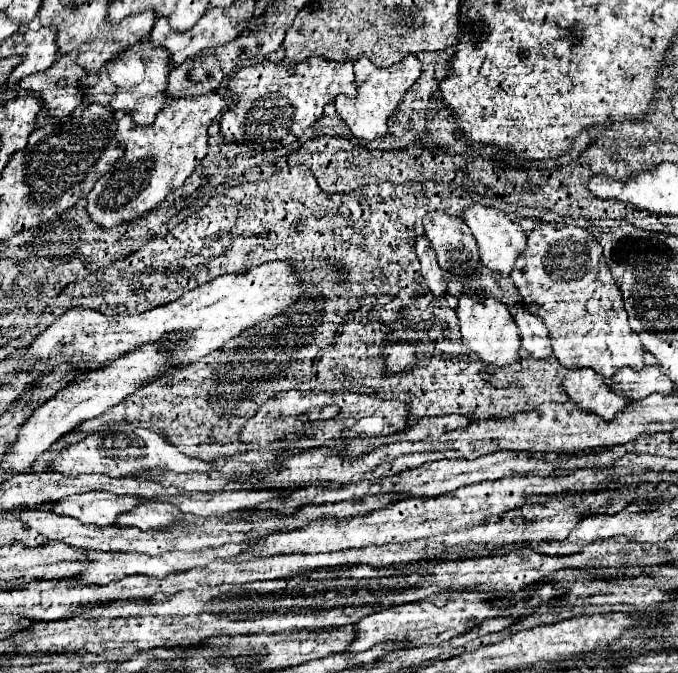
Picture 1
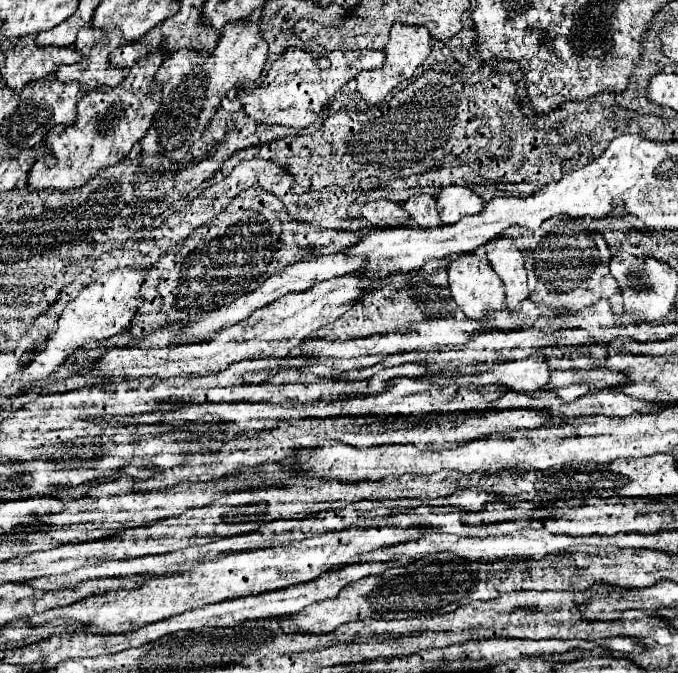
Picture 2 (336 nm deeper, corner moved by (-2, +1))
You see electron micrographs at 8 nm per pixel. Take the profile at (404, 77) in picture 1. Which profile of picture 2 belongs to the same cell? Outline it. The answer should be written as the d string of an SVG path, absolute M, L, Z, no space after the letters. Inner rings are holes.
M395 23L391 29L391 39L385 47L387 59L385 59L383 67L379 71L359 73L353 79L357 85L357 93L361 93L361 97L365 97L365 101L369 101L369 105L385 105L387 107L387 99L391 95L393 85L399 85L399 81L411 79L413 73L419 69L419 65L425 63L429 53L431 53L431 37L425 27L409 27L409 25Z

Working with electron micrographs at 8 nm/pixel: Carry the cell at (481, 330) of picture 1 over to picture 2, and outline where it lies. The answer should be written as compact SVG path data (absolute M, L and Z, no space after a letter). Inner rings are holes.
M469 253L465 257L457 257L449 263L449 289L453 301L459 305L459 309L473 321L487 321L493 311L505 309L505 287L503 281L495 275L491 265L485 257L475 257L475 253Z

